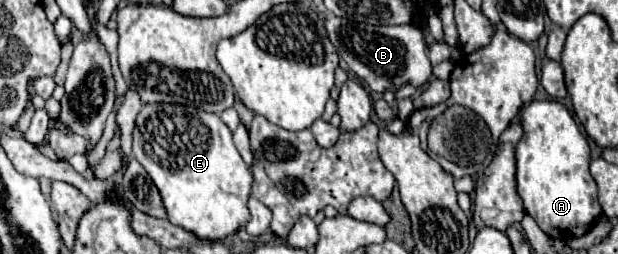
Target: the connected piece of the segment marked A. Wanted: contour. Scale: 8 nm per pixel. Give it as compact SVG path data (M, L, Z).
M533 100L521 110L523 138L517 144L517 194L523 200L525 212L539 224L543 232L553 238L561 238L561 232L571 232L571 228L593 228L601 216L601 206L597 202L597 184L589 174L589 144L581 130L577 128L569 110L557 100Z

